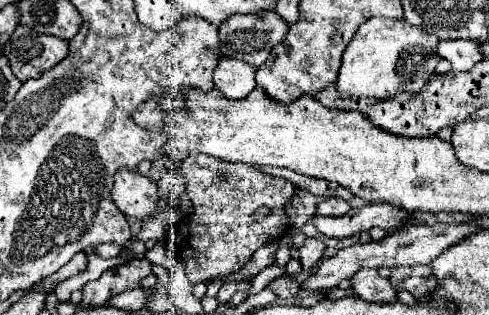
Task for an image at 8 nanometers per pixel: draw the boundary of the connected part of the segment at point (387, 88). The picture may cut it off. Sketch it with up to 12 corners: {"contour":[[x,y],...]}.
{"contour":[[371,18],[343,52],[347,96],[385,98],[429,82],[437,38]]}

